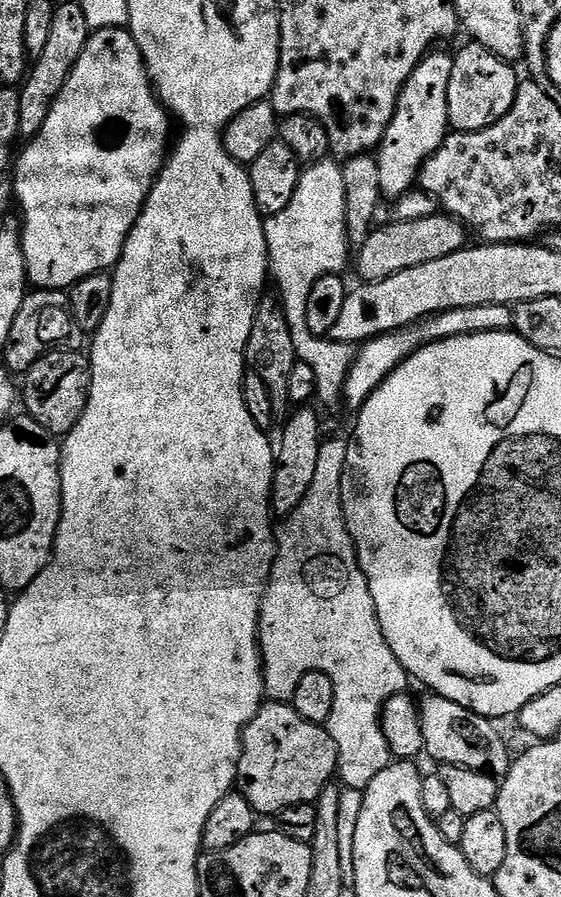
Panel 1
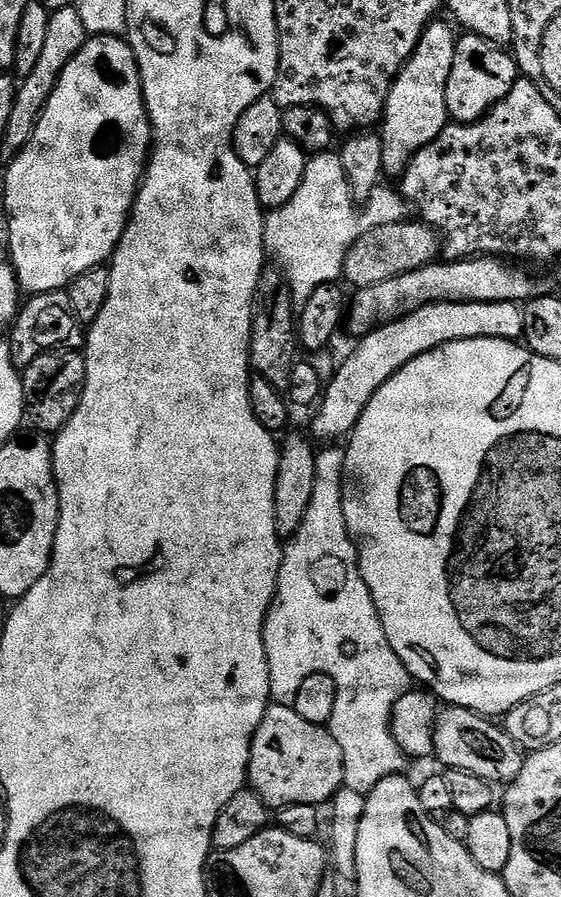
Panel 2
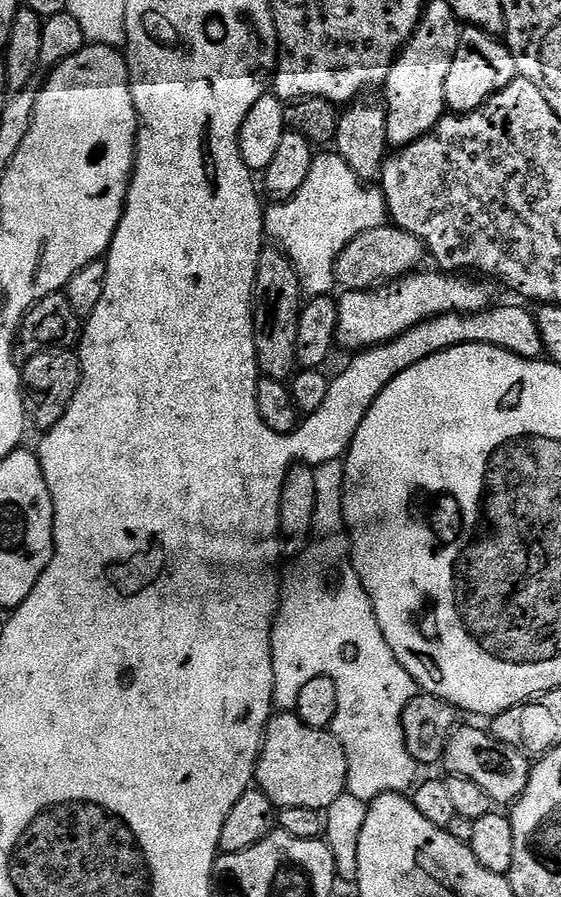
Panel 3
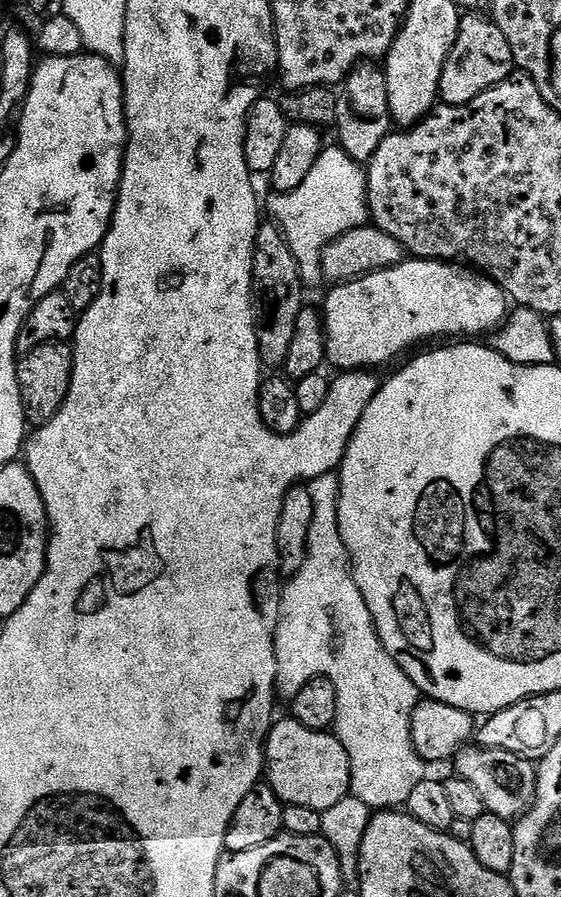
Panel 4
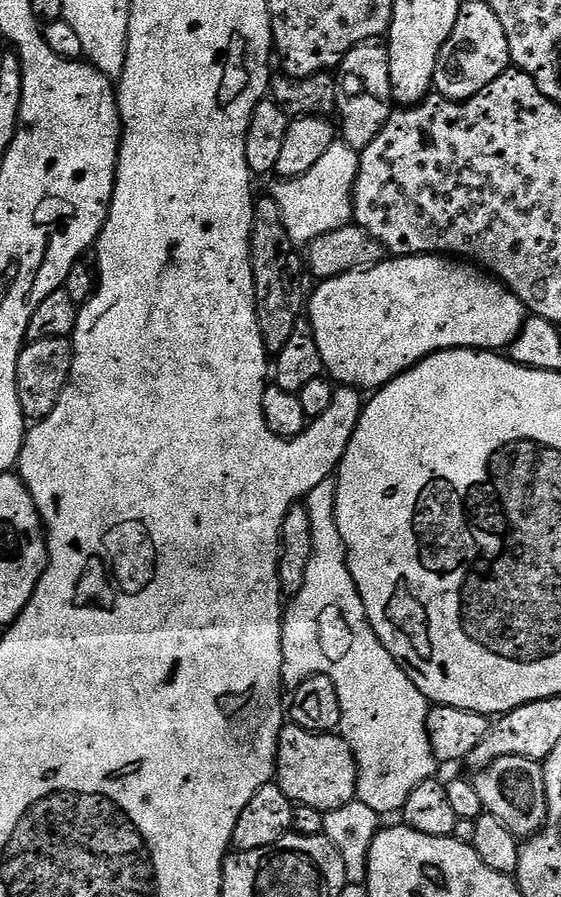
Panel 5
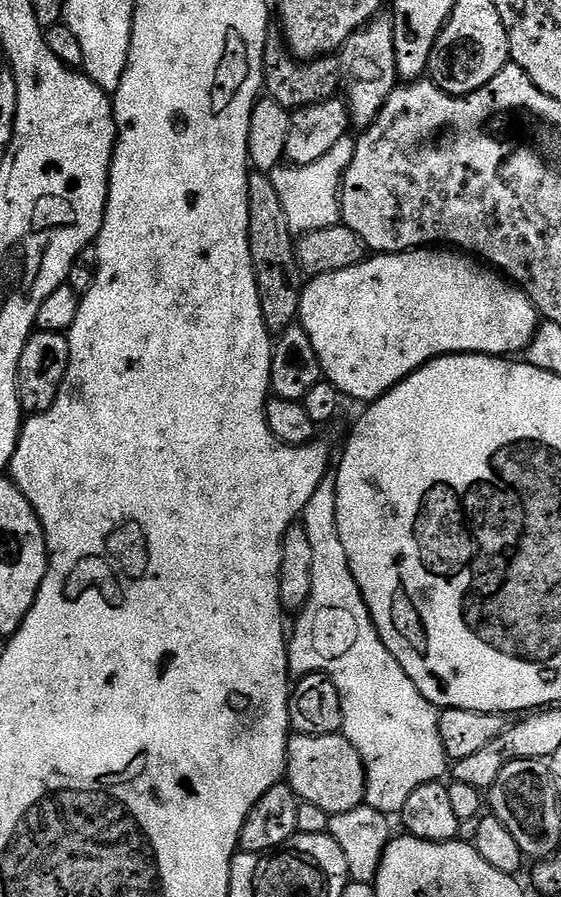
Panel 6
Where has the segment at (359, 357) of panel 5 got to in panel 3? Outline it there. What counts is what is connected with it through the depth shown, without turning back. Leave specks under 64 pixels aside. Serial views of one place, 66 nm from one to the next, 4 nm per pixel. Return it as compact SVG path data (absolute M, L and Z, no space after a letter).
M417 270L398 280L385 282L379 286L365 288L362 292L345 291L344 297L338 300L338 326L336 327L336 343L342 349L363 350L376 344L384 344L387 340L398 338L406 330L418 326L423 320L433 320L447 312L483 312L493 303L492 292L484 284L476 280L463 280L463 275L449 274L443 270L424 272Z

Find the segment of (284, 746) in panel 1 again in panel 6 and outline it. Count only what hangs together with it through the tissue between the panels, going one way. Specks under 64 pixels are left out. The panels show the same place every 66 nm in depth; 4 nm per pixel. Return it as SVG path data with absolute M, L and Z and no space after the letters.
M298 732L289 735L286 782L301 800L326 810L329 817L359 808L366 794L364 763L358 750L354 750L342 734L311 736Z

